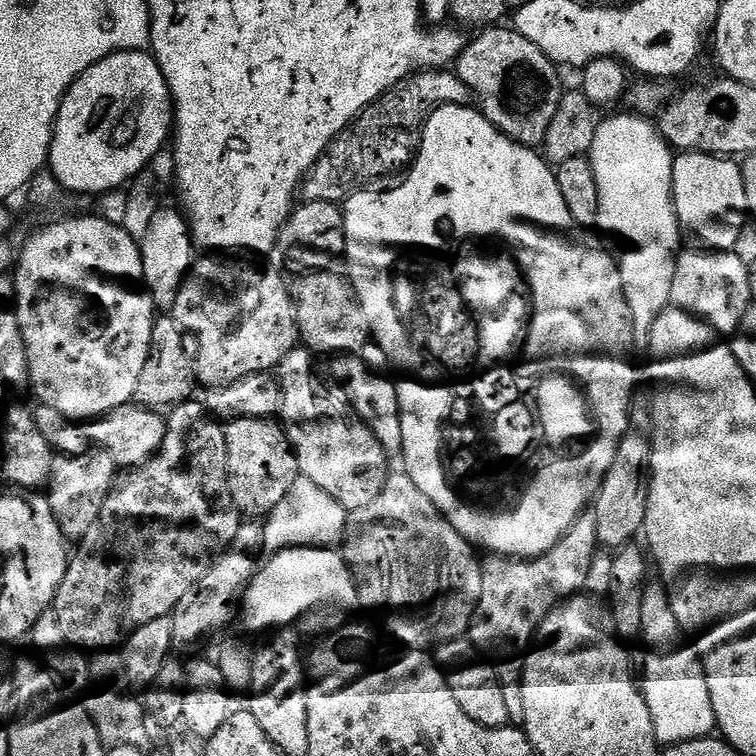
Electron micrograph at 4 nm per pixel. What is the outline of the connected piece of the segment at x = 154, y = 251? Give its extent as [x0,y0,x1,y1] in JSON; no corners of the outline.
[140,207,194,310]

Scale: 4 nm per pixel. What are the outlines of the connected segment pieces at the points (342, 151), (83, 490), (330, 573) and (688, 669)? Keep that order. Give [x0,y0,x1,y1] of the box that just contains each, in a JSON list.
[[302,70,472,204],[46,450,117,538],[242,548,357,632],[642,647,716,746]]

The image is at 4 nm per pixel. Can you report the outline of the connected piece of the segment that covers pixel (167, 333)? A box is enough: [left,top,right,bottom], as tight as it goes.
[135,314,198,413]

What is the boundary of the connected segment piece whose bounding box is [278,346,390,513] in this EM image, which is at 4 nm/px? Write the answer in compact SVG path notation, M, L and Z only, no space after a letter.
M298 346L280 363L278 379L284 388L282 424L300 463L301 477L330 494L345 512L362 510L362 506L370 506L386 486L390 453L362 422L344 389L330 382L326 372L324 377L315 359L319 360L307 347Z

